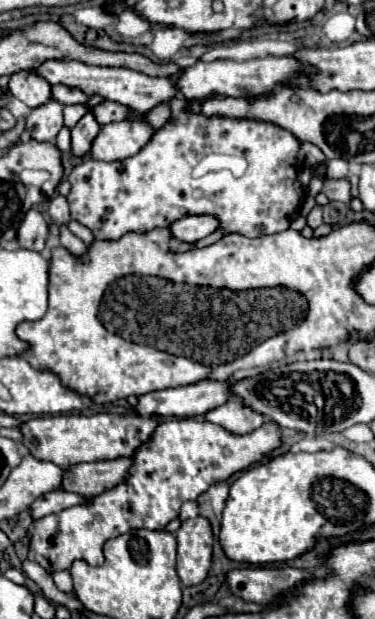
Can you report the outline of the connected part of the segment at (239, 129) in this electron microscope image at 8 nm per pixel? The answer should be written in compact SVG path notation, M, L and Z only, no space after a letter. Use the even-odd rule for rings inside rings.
M172 97L170 101L170 121L168 125L152 133L152 141L140 149L140 153L122 161L94 161L86 159L72 169L68 181L72 185L68 193L70 215L78 223L86 225L96 239L120 239L128 231L148 231L154 227L168 227L186 215L216 215L220 227L226 233L240 233L244 237L262 237L284 231L290 227L300 201L306 191L298 183L298 171L302 167L298 159L300 141L286 129L258 119L236 119L236 117L206 117L204 113L190 111L190 101L184 97ZM208 153L228 153L242 155L248 161L248 169L242 177L228 175L204 175L200 179L192 177L194 165L200 157Z

